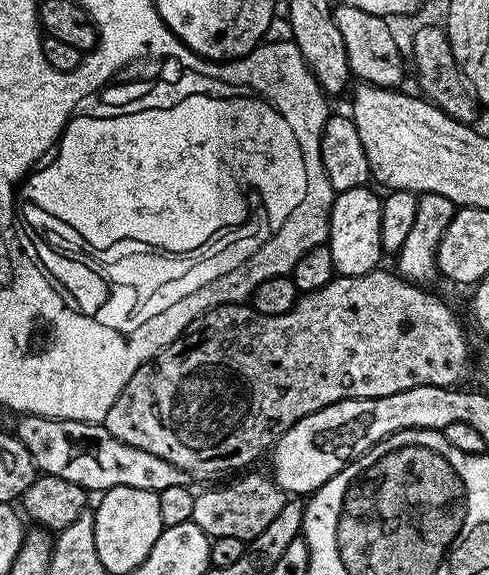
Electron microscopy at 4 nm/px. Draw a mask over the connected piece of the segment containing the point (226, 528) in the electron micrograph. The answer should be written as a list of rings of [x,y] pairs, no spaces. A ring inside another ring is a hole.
[[[244,473],[233,483],[228,483],[225,487],[212,487],[209,491],[200,491],[194,501],[194,513],[192,514],[192,522],[198,525],[198,529],[202,529],[212,539],[218,537],[238,537],[245,541],[251,541],[254,537],[258,537],[258,533],[262,533],[262,529],[266,529],[266,525],[270,525],[270,521],[274,521],[274,517],[278,517],[278,509],[282,509],[282,505],[286,501],[285,492],[281,491],[276,480],[264,475],[248,475],[252,473]]]

